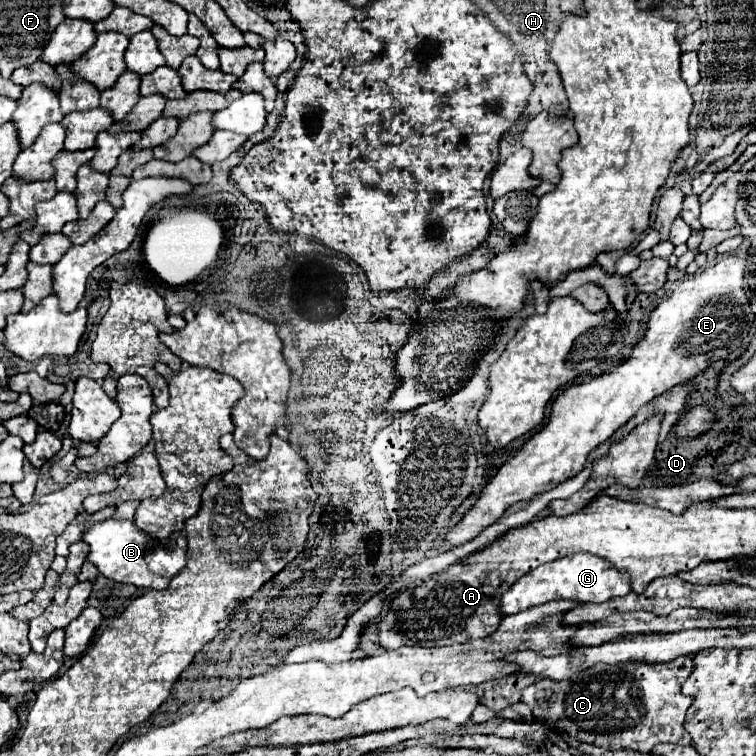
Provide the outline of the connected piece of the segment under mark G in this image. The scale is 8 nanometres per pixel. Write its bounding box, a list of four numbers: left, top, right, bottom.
[500,553,632,617]

